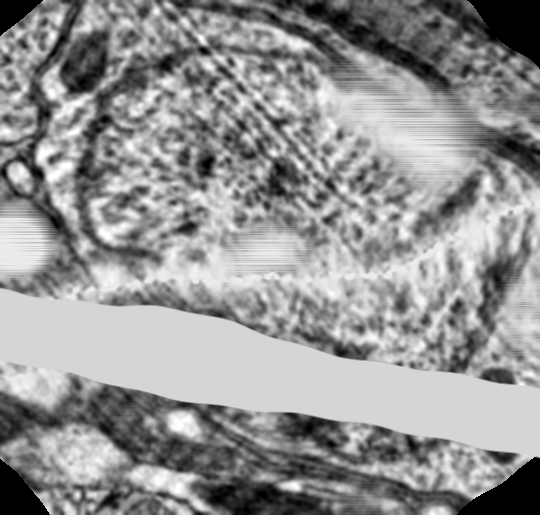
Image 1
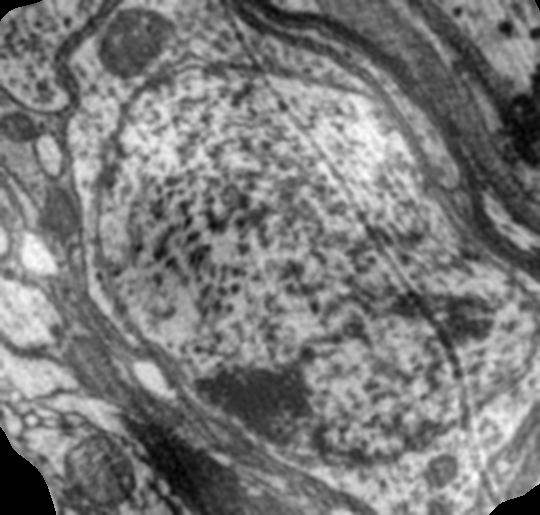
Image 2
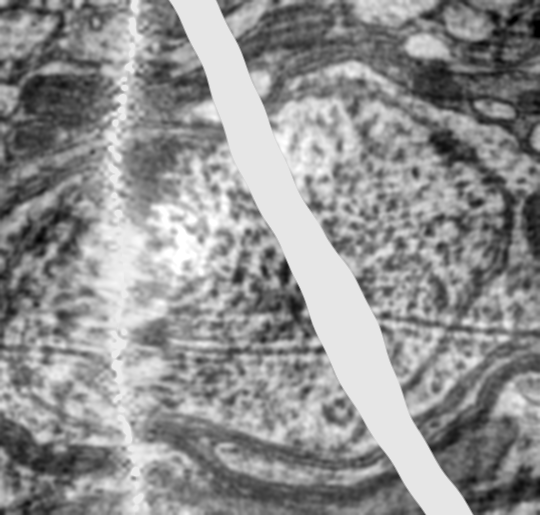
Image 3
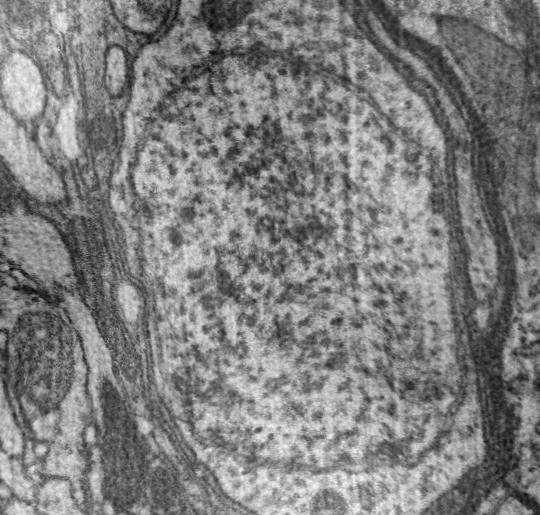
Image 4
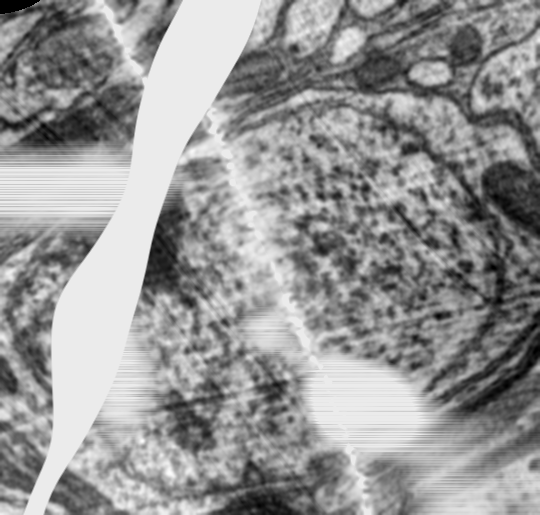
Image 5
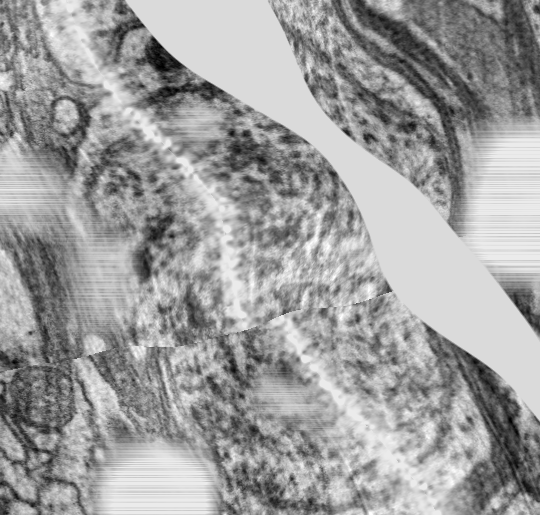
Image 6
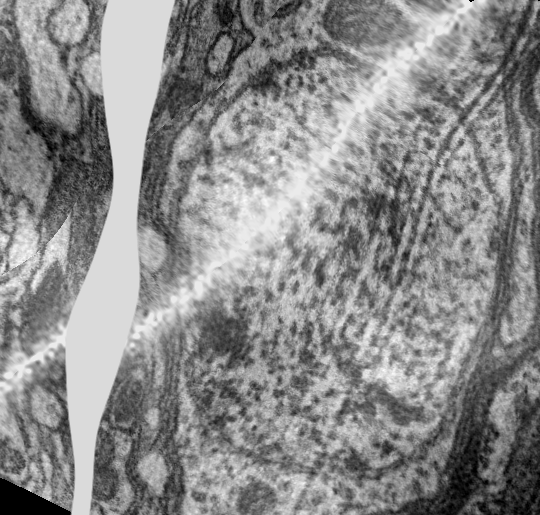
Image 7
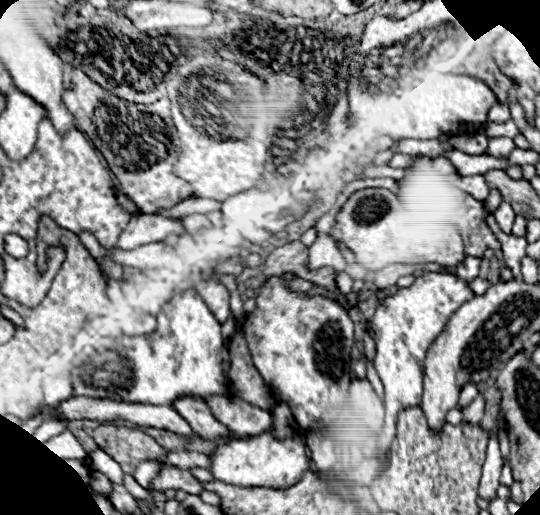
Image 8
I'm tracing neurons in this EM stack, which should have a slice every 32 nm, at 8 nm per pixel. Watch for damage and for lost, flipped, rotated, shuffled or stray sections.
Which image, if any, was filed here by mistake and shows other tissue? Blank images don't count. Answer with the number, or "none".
8

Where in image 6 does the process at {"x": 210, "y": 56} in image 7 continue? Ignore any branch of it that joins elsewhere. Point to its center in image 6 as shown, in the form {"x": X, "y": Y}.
{"x": 66, "y": 112}

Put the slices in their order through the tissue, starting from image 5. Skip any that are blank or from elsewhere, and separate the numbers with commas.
5, 2, 3, 7, 1, 4, 6

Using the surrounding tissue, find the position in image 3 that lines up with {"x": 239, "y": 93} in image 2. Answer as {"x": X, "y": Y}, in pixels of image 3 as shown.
{"x": 443, "y": 292}

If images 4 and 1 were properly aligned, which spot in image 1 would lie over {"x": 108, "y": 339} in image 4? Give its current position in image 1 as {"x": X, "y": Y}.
{"x": 184, "y": 466}

